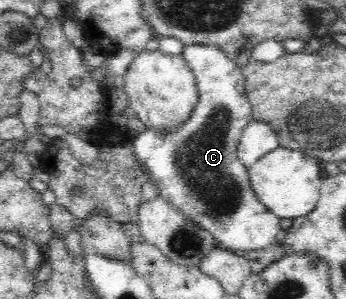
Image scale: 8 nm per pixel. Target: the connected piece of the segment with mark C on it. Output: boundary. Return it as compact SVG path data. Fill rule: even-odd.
M184 45L182 53L184 61L187 66L191 69L193 76L195 77L198 97L196 100L196 105L192 109L192 113L188 115L188 119L178 125L176 129L159 129L159 127L145 127L145 130L140 132L132 141L132 154L136 158L138 165L142 166L142 170L146 174L146 177L152 184L154 188L158 191L158 197L165 200L165 203L172 205L181 215L192 221L197 227L200 227L203 231L206 231L217 243L218 247L224 248L225 250L230 250L231 252L236 251L255 251L258 249L265 249L272 242L276 241L276 234L281 230L280 222L278 217L275 217L270 210L266 208L257 198L254 189L251 186L251 181L249 180L249 171L239 158L237 154L237 145L242 135L243 129L252 121L252 106L246 95L245 79L243 76L242 67L238 65L236 60L233 58L226 57L226 54L217 47L211 45Z

